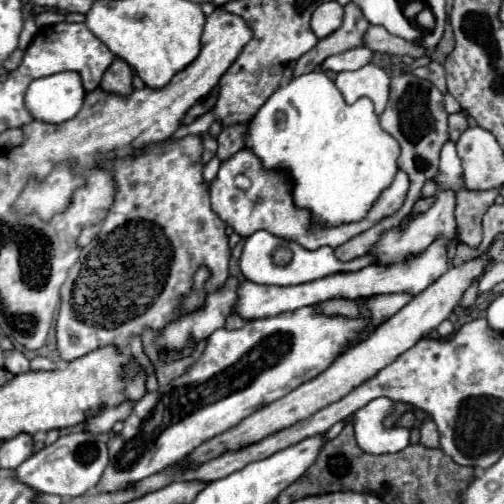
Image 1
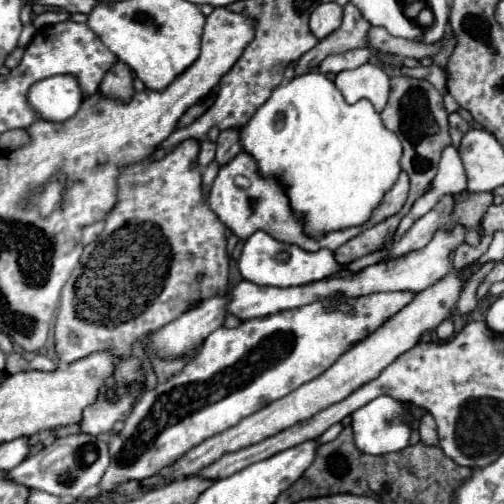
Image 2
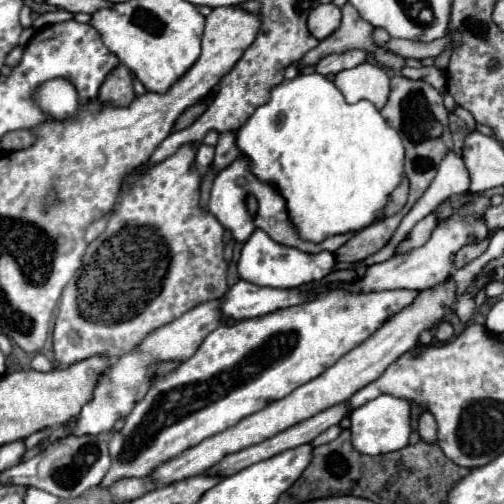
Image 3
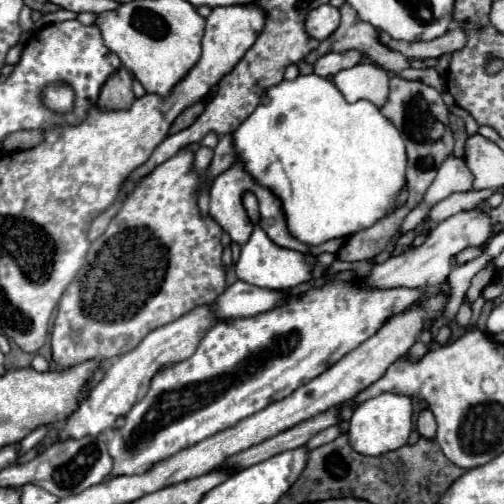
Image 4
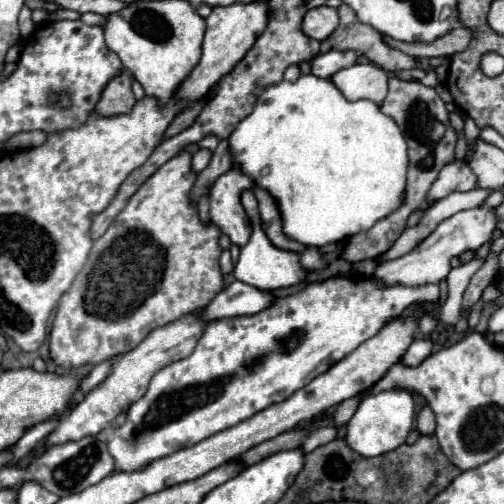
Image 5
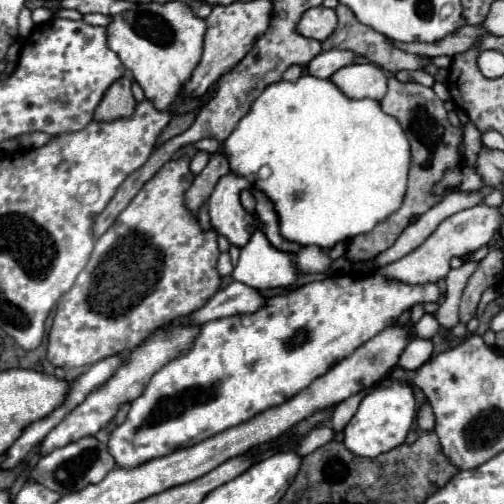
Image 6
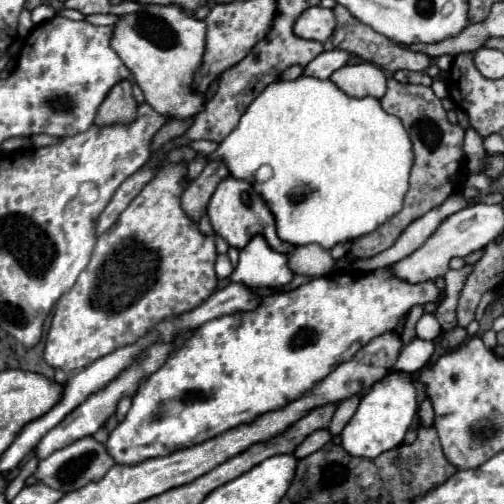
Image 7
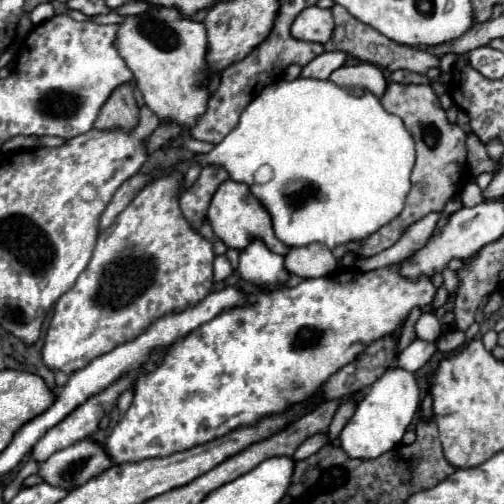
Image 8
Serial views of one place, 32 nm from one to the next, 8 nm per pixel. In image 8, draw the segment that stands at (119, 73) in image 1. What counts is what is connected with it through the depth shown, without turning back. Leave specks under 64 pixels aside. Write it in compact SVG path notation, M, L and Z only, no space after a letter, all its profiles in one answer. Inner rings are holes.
M126 82L118 86L110 98L100 108L100 114L94 122L94 128L108 130L108 128L122 128L132 130L138 120L138 106L132 94L132 86Z

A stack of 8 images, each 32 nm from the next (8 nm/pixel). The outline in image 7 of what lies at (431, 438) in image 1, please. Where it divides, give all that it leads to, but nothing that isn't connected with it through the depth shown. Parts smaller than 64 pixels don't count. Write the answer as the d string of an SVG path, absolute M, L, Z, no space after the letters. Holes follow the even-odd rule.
M428 398L420 404L418 418L420 418L420 426L424 426L424 428L428 428L428 426L434 424L434 410L432 410L432 404L430 404Z

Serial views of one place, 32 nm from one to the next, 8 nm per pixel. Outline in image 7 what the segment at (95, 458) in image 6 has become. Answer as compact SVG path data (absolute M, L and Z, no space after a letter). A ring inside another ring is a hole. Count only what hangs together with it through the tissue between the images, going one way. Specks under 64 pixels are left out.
M88 436L88 438L72 442L66 448L60 448L60 450L52 452L48 458L40 460L40 464L38 464L36 472L34 472L34 478L38 482L44 482L46 486L58 490L58 492L68 494L68 492L74 492L74 490L82 488L84 484L100 480L108 472L108 468L112 468L112 466L114 466L114 460L106 452L106 446L102 442L98 442L98 440L94 440L92 436Z

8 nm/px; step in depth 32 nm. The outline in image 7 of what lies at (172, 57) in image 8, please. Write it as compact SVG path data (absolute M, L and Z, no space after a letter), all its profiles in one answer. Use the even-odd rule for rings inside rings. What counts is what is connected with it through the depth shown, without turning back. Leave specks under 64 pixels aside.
M146 4L140 12L118 18L110 40L112 50L122 58L142 88L146 102L158 112L176 118L190 118L204 108L204 96L190 88L196 68L202 64L206 46L206 24L178 4Z

